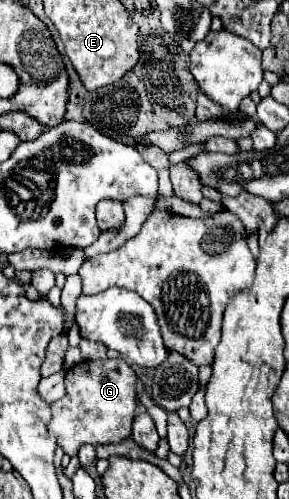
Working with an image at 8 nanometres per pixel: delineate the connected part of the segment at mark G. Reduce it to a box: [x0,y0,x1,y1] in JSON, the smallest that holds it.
[50,357,138,455]

